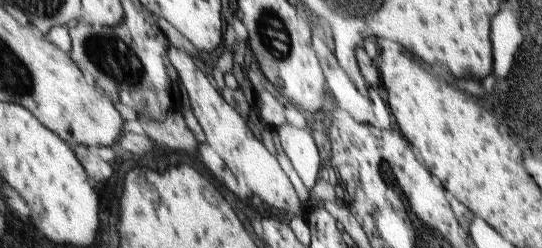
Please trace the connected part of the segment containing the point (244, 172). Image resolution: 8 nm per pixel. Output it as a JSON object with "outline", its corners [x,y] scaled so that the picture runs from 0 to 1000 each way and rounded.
{"outline":[[[314,185],[310,230],[315,258],[328,290],[332,331],[341,347],[349,383],[349,419],[356,440],[371,516],[376,524],[382,577],[389,585],[400,621],[419,657],[423,685],[430,694],[435,722],[446,734],[452,758],[461,758],[470,790],[478,790],[496,831],[522,847],[542,875],[561,875],[555,839],[555,806],[544,782],[544,758],[530,702],[507,645],[507,629],[493,605],[478,569],[456,492],[411,399],[410,383],[386,331],[386,315],[367,282],[367,266],[349,234],[341,210]]]}

